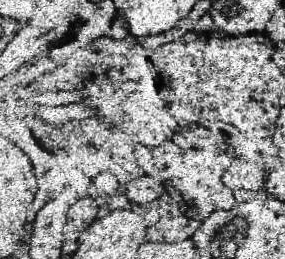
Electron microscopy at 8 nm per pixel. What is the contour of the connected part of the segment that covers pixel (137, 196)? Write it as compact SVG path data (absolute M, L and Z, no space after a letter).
M139 172L133 180L127 182L127 196L131 202L137 202L137 204L147 204L161 192L163 192L163 186L155 174L149 176L145 172Z

